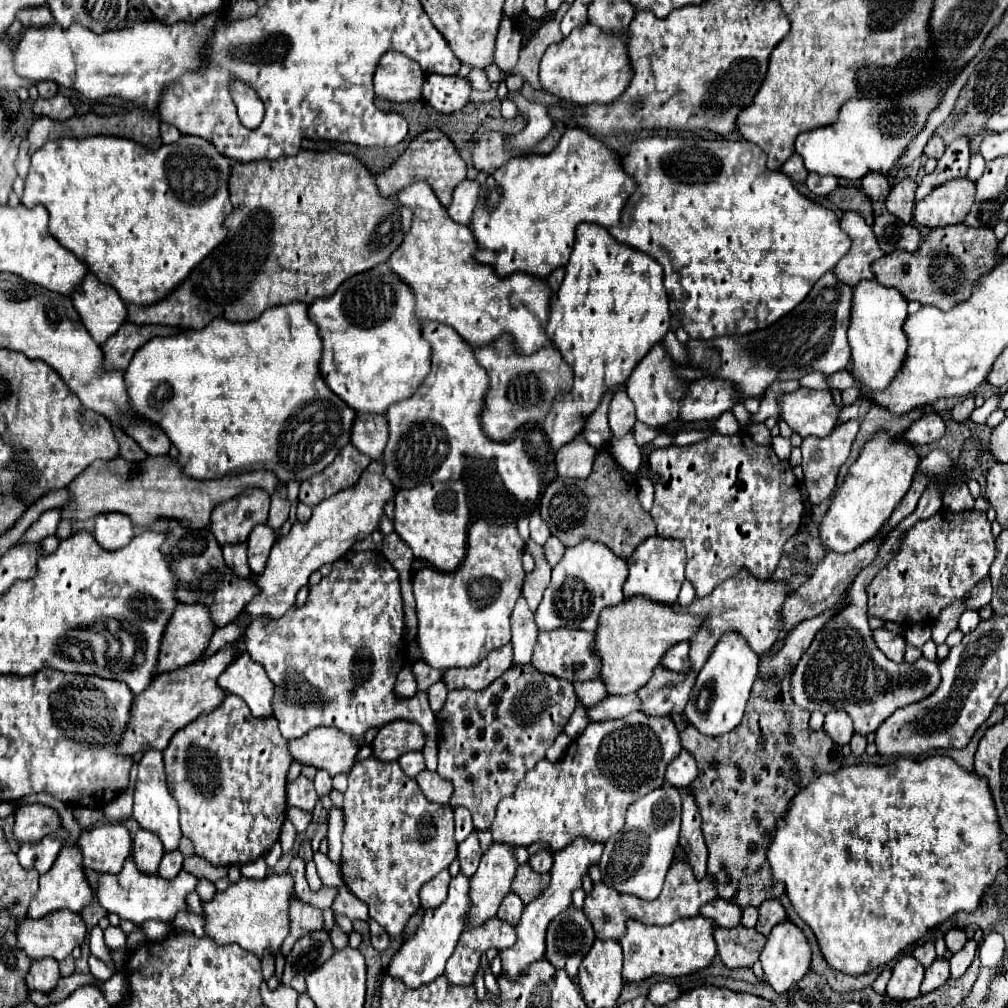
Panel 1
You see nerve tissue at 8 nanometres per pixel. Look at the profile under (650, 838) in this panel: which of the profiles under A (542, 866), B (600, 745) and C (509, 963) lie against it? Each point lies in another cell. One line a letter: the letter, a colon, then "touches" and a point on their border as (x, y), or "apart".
A: apart
B: touches (626, 811)
C: touches (601, 852)

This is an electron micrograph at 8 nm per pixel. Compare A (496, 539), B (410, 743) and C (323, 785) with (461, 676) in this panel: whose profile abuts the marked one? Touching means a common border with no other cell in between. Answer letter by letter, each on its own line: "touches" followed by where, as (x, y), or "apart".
A: touches (480, 661)
B: apart
C: apart

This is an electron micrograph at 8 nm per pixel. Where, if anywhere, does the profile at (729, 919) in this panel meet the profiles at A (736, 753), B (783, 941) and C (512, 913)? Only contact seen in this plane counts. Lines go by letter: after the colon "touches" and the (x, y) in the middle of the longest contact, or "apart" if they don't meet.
A: touches (731, 902)
B: apart
C: apart

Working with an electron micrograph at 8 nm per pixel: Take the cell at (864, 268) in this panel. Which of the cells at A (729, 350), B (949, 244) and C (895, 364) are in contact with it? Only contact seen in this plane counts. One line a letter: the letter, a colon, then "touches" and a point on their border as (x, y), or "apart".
A: touches (840, 280)
B: touches (872, 263)
C: touches (862, 279)

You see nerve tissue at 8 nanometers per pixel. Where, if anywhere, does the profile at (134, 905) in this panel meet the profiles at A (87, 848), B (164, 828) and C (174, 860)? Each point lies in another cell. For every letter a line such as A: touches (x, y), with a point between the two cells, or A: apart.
A: touches (120, 869)
B: apart
C: touches (167, 878)

